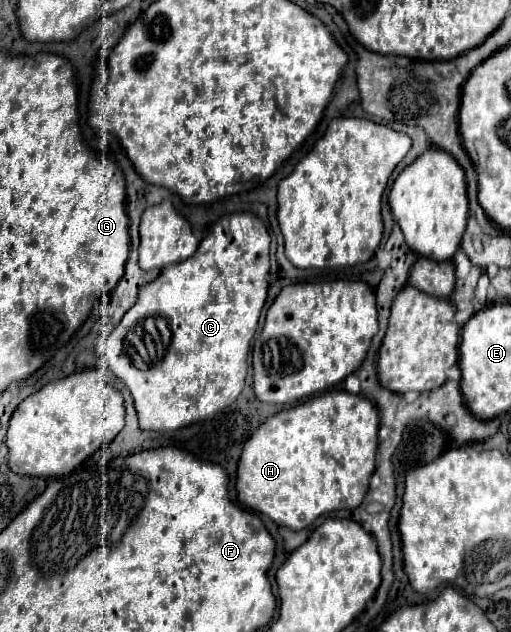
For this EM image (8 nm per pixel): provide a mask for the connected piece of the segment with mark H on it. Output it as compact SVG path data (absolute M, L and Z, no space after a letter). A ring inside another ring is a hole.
M344 389L324 391L268 417L244 443L236 477L238 499L292 531L310 527L328 511L358 507L374 473L378 427L380 415L372 401Z

